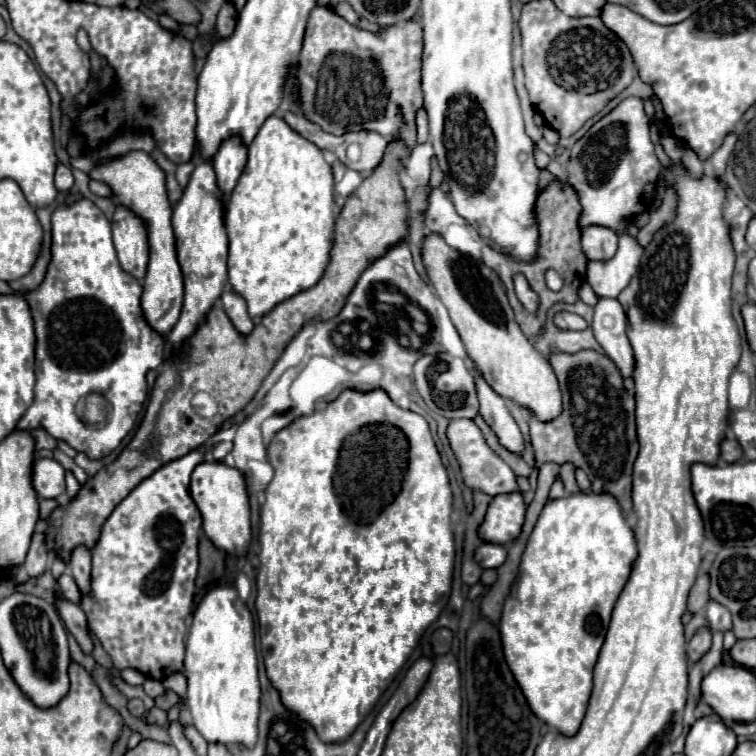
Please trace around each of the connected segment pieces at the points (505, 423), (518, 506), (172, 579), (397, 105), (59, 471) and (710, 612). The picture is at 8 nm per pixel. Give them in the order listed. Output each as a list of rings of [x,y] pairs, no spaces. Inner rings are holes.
[[[476,368],[472,370],[472,376],[474,376],[476,392],[478,392],[480,414],[490,424],[490,428],[498,434],[500,444],[504,444],[510,452],[520,454],[524,450],[524,440],[522,440],[518,424],[514,422],[514,418],[510,416],[506,408],[506,400],[486,384],[486,380],[480,376]]]
[[[520,492],[494,496],[488,504],[486,518],[478,528],[478,534],[484,542],[494,544],[512,544],[524,524],[526,504]]]
[[[194,450],[186,456],[182,456],[180,460],[174,460],[170,464],[164,464],[160,470],[156,470],[150,478],[142,480],[116,508],[114,512],[108,516],[108,520],[102,524],[100,530],[100,538],[96,540],[94,548],[92,548],[92,592],[82,594],[80,600],[80,608],[86,612],[88,618],[88,628],[92,628],[92,632],[96,634],[96,638],[102,642],[104,650],[110,654],[112,664],[118,670],[124,668],[134,668],[138,672],[142,672],[148,678],[154,680],[164,680],[174,672],[180,672],[184,668],[184,636],[186,636],[186,618],[192,612],[192,596],[194,596],[194,580],[196,580],[196,572],[198,572],[198,536],[200,536],[200,526],[202,526],[202,518],[200,512],[188,492],[190,486],[190,474],[192,470],[204,462],[204,456],[200,450]]]
[[[316,6],[310,12],[298,56],[298,100],[292,106],[324,132],[342,136],[346,132],[374,130],[388,140],[402,138],[414,148],[414,114],[422,106],[420,66],[422,26],[418,22],[394,24],[376,36],[348,24],[332,8]]]
[[[48,458],[36,460],[32,484],[40,498],[58,498],[60,494],[66,492],[64,468],[56,460],[48,460]]]
[[[712,598],[706,606],[706,618],[708,618],[714,632],[718,632],[718,630],[726,632],[732,628],[732,618],[730,618],[728,608],[724,608],[722,604],[716,604],[716,600],[712,600]]]

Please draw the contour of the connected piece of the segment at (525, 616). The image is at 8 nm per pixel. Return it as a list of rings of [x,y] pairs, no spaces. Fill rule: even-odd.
[[[592,490],[588,492],[576,492],[576,494],[570,494],[568,498],[556,498],[556,500],[548,500],[530,538],[528,538],[528,544],[526,544],[526,550],[522,554],[522,564],[520,564],[520,572],[512,584],[512,590],[504,602],[504,610],[502,610],[502,620],[500,620],[500,634],[502,634],[502,644],[504,644],[504,656],[508,660],[508,666],[512,668],[512,674],[516,676],[516,682],[520,684],[528,704],[532,706],[532,712],[542,720],[546,722],[548,726],[556,728],[558,732],[566,734],[566,736],[572,736],[578,732],[580,724],[582,724],[582,718],[584,718],[584,712],[586,712],[586,706],[588,706],[588,700],[590,700],[590,694],[592,694],[592,672],[594,672],[594,664],[596,664],[596,658],[598,658],[598,652],[604,644],[604,636],[606,636],[606,630],[608,630],[608,624],[610,624],[610,614],[612,614],[612,608],[620,596],[620,592],[624,590],[624,584],[628,582],[628,572],[632,572],[632,560],[636,560],[636,538],[634,538],[634,530],[626,524],[626,516],[618,504],[618,500],[614,496],[608,496],[608,492],[602,492],[602,494],[596,494]]]

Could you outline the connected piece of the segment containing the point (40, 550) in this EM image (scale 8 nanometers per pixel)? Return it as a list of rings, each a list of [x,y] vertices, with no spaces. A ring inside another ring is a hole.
[[[36,530],[32,536],[32,544],[30,544],[26,562],[24,562],[24,572],[28,576],[40,576],[46,570],[48,560],[50,560],[50,548],[44,540],[44,532]]]

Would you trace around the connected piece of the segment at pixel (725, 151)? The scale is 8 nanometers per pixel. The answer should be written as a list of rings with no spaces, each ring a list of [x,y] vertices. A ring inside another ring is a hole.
[[[728,134],[726,140],[724,140],[724,144],[722,144],[722,146],[710,156],[710,160],[708,160],[708,164],[712,166],[710,172],[712,172],[712,176],[716,176],[718,180],[722,180],[722,176],[724,176],[726,160],[728,160],[728,156],[730,156],[734,144],[736,144],[736,136],[734,136],[734,134]]]

